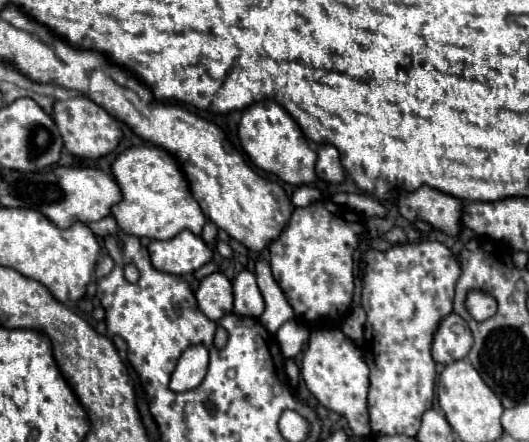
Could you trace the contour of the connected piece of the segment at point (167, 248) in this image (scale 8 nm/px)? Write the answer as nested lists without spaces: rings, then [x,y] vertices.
[[[184,229],[180,235],[168,241],[152,241],[150,247],[152,265],[158,271],[172,275],[188,275],[206,265],[212,259],[212,249],[200,235]]]

